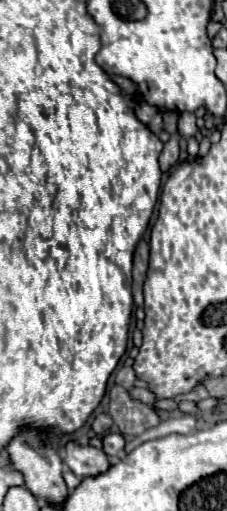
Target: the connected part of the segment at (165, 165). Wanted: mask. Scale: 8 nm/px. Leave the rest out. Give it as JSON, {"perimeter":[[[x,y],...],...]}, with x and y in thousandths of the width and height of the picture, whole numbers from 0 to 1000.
{"perimeter":[[[758,262],[758,270],[722,282],[722,294],[705,305],[705,329],[714,337],[740,337],[775,321],[784,321],[784,262]]]}

